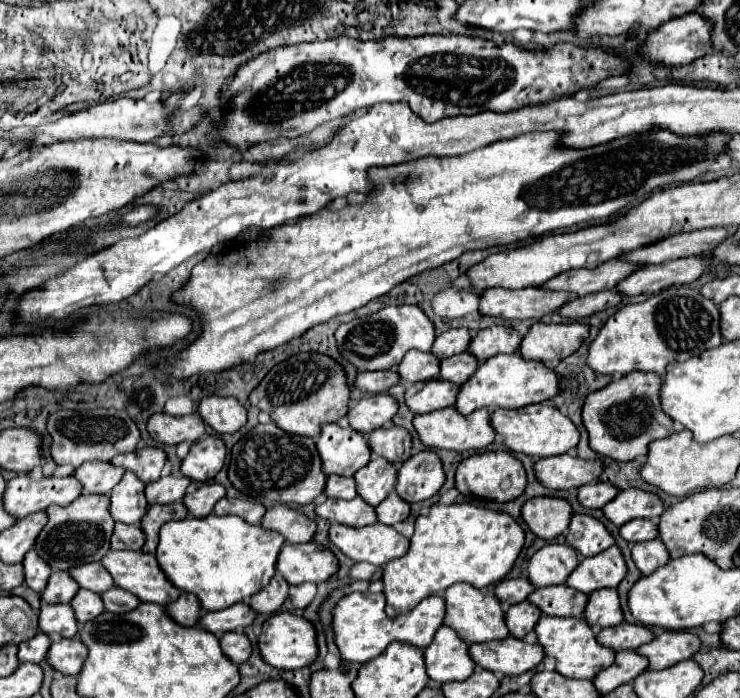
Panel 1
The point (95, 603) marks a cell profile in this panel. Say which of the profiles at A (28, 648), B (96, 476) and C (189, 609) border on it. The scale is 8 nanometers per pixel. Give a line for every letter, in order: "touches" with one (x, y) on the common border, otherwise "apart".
A: apart
B: apart
C: apart

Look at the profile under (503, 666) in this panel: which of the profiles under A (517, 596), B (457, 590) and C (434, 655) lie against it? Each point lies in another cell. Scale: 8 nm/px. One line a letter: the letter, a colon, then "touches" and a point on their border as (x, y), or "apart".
A: apart
B: touches (489, 640)
C: touches (471, 657)

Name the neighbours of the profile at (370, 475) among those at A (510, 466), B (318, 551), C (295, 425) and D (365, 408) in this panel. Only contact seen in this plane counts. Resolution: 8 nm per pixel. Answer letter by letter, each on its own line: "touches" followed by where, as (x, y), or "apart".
A: apart
B: apart
C: apart
D: apart

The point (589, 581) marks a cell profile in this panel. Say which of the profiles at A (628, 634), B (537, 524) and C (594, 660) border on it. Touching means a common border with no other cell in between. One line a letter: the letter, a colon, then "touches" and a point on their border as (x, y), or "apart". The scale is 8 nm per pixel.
A: apart
B: apart
C: apart

